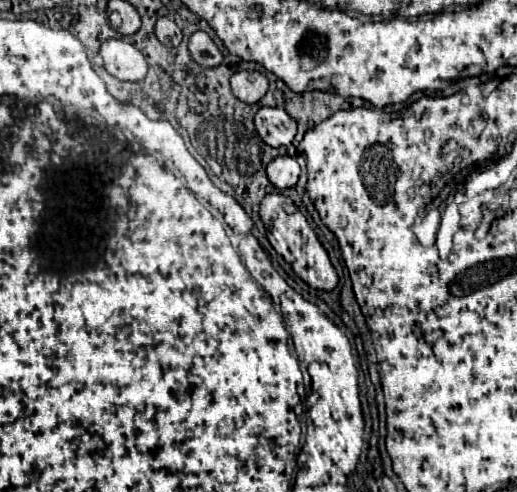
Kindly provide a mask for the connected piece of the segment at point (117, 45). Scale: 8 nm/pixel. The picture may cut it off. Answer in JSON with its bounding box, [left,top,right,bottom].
[99,38,147,82]

